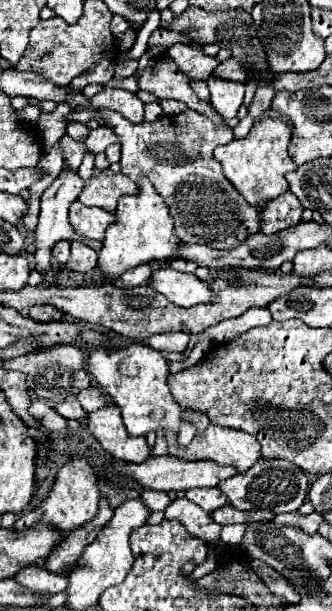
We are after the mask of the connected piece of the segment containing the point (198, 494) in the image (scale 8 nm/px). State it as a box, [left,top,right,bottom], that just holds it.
[186,487,228,515]

